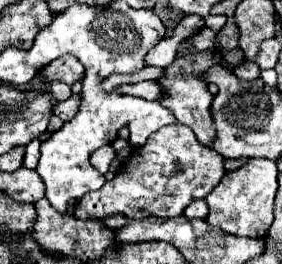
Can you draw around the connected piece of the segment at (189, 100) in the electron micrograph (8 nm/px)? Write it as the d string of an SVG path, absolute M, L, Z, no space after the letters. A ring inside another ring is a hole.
M184 39L182 45L190 51L188 55L182 55L178 53L176 59L172 61L172 65L168 65L164 69L164 77L156 79L162 89L164 89L164 97L160 99L160 105L170 109L176 117L176 123L180 125L186 125L190 127L198 141L202 145L208 145L212 139L214 139L214 123L212 123L212 117L210 117L210 103L212 103L212 93L208 91L208 83L204 81L204 73L218 65L220 63L220 53L216 49L206 49L206 51L200 51L192 45L192 39Z

